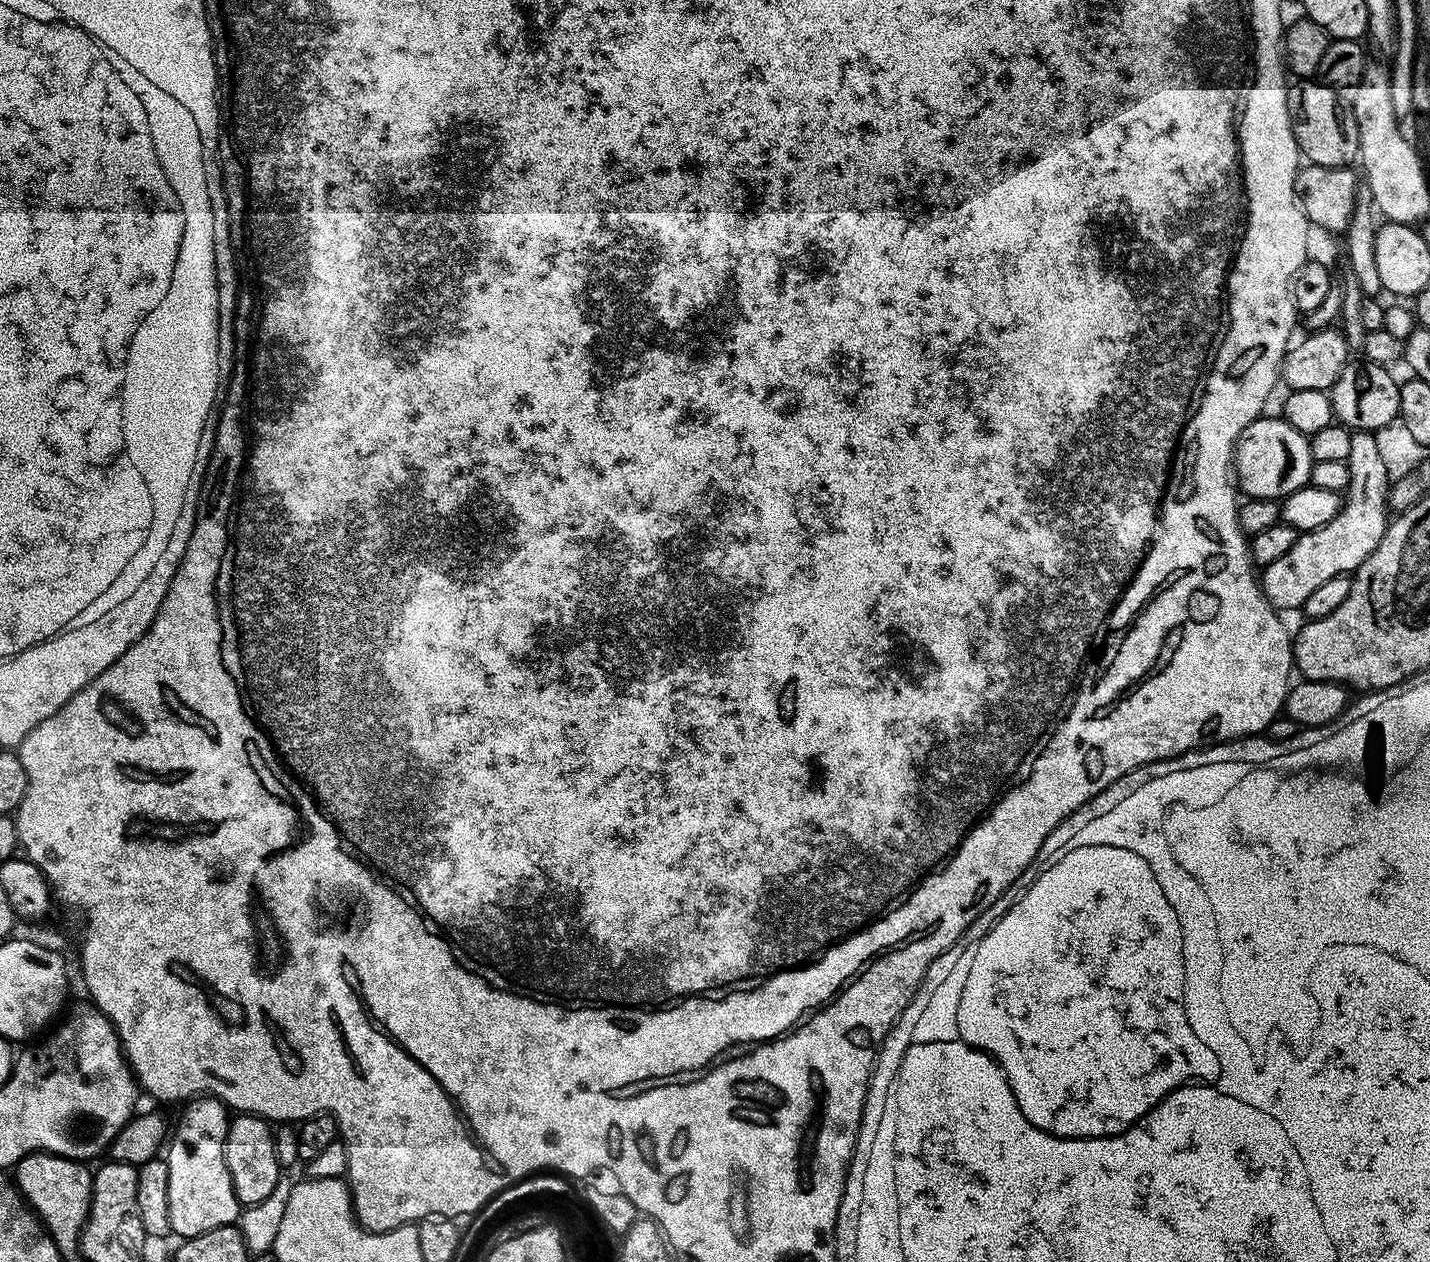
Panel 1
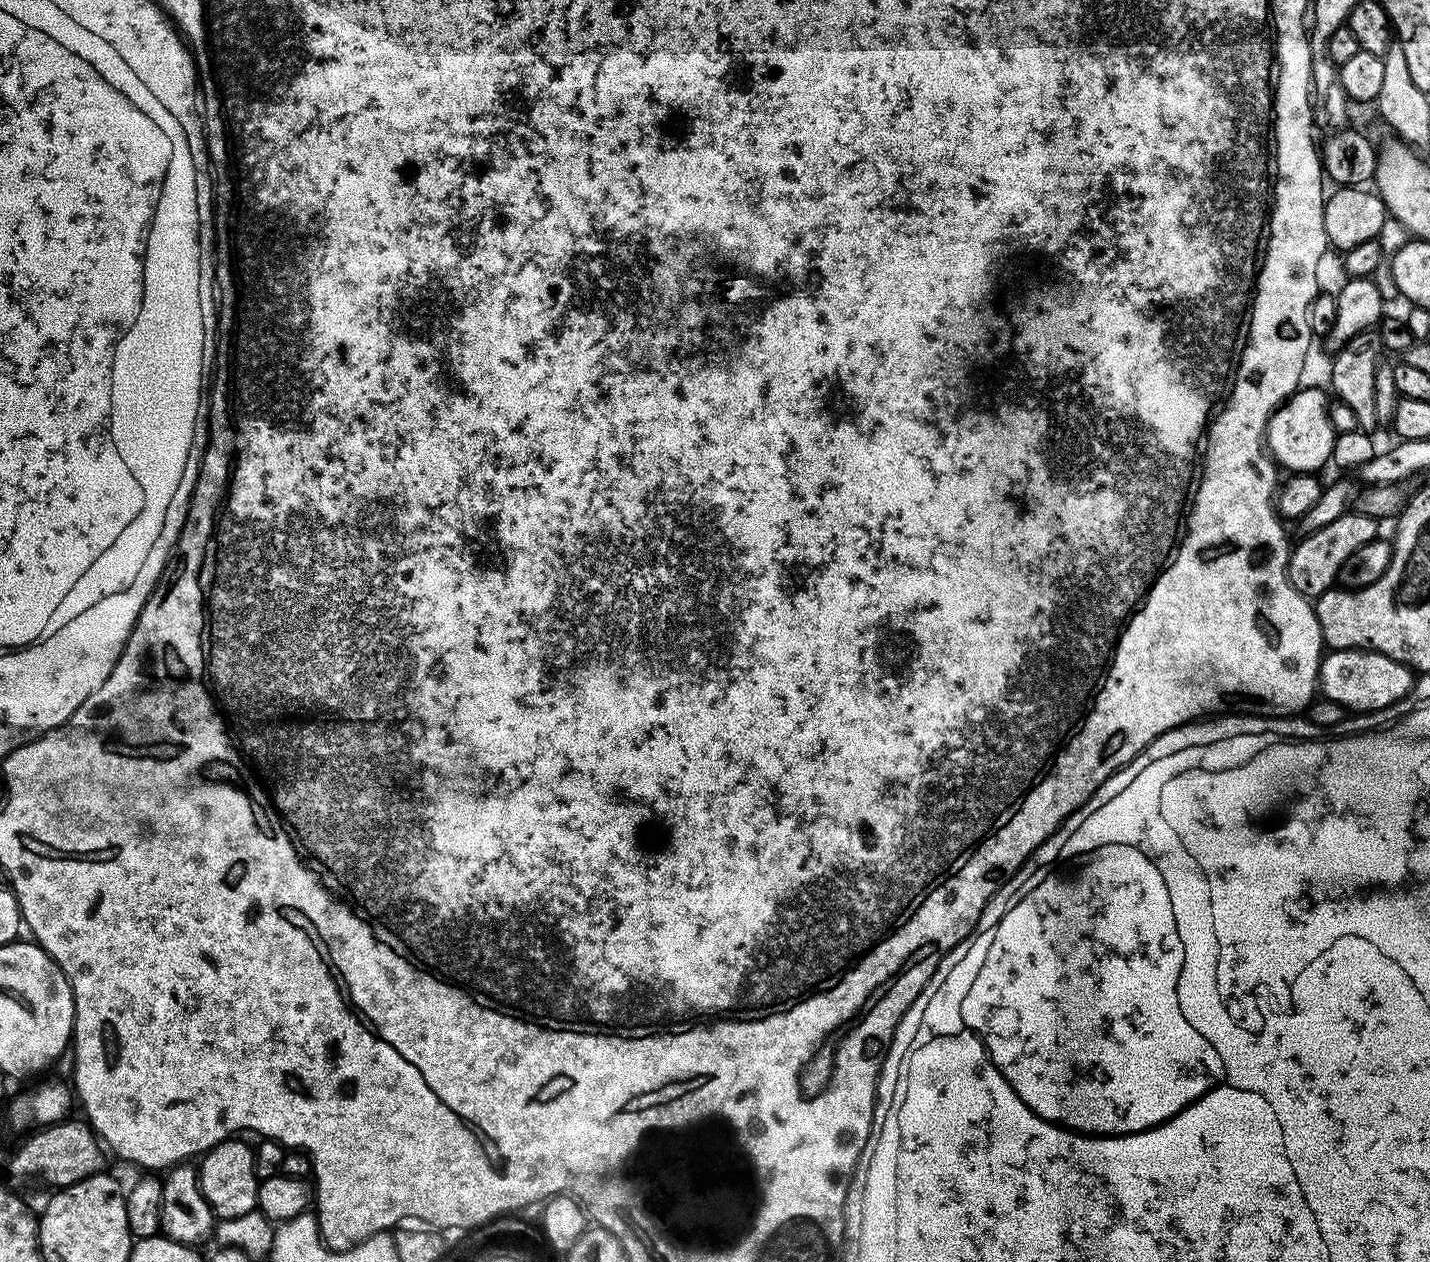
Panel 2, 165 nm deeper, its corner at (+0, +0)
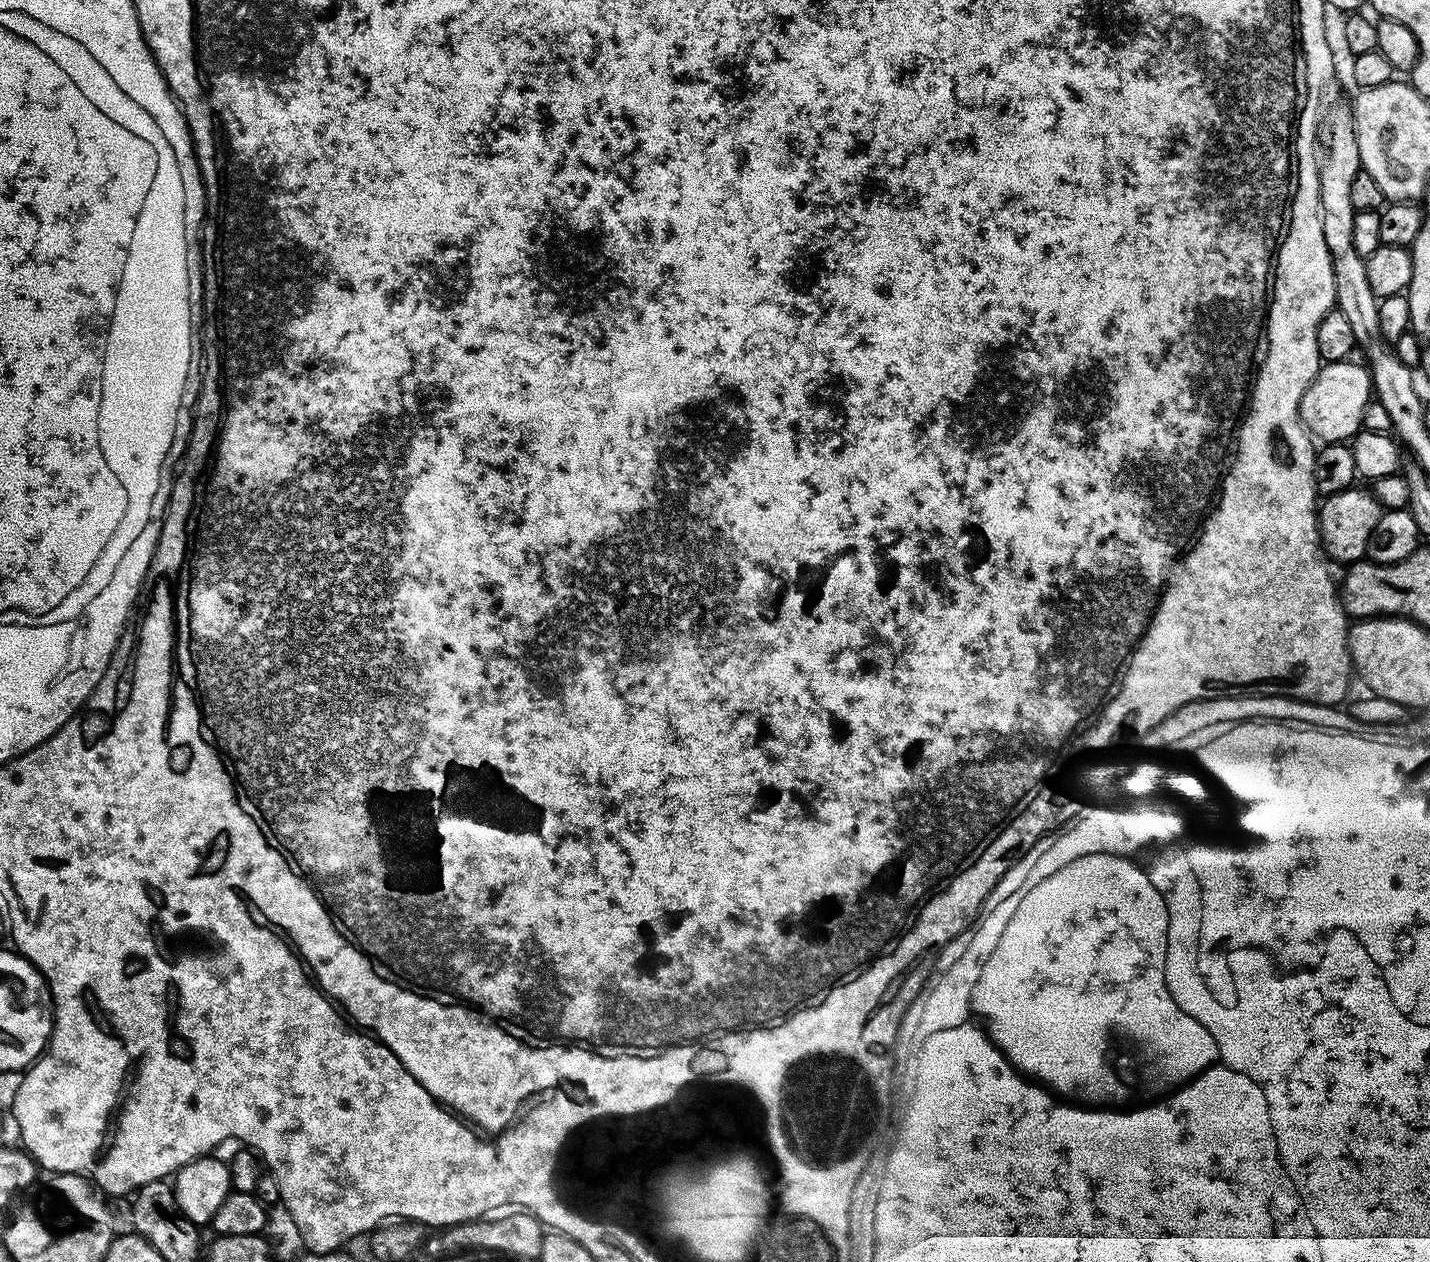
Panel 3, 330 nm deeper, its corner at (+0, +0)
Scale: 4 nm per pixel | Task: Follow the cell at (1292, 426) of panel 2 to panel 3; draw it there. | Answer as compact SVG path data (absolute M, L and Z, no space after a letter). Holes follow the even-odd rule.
M1351 359L1325 363L1309 384L1300 403L1300 419L1320 442L1348 442L1363 425L1363 414L1373 399L1372 373Z

